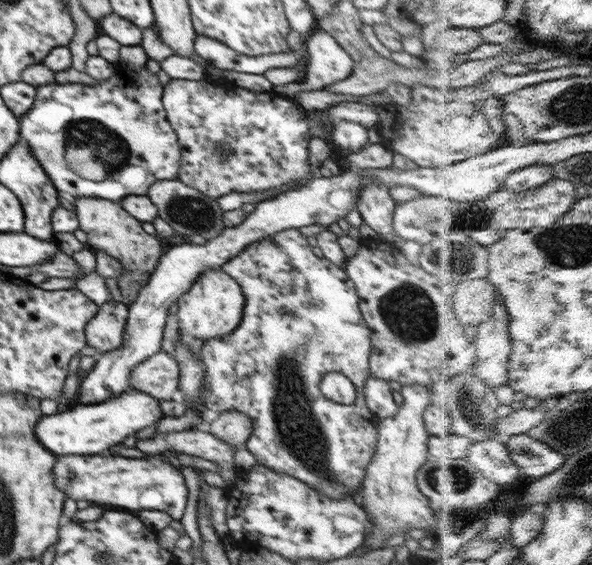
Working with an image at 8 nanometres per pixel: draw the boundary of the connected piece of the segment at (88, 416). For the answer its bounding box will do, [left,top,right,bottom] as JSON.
[35,388,165,454]

